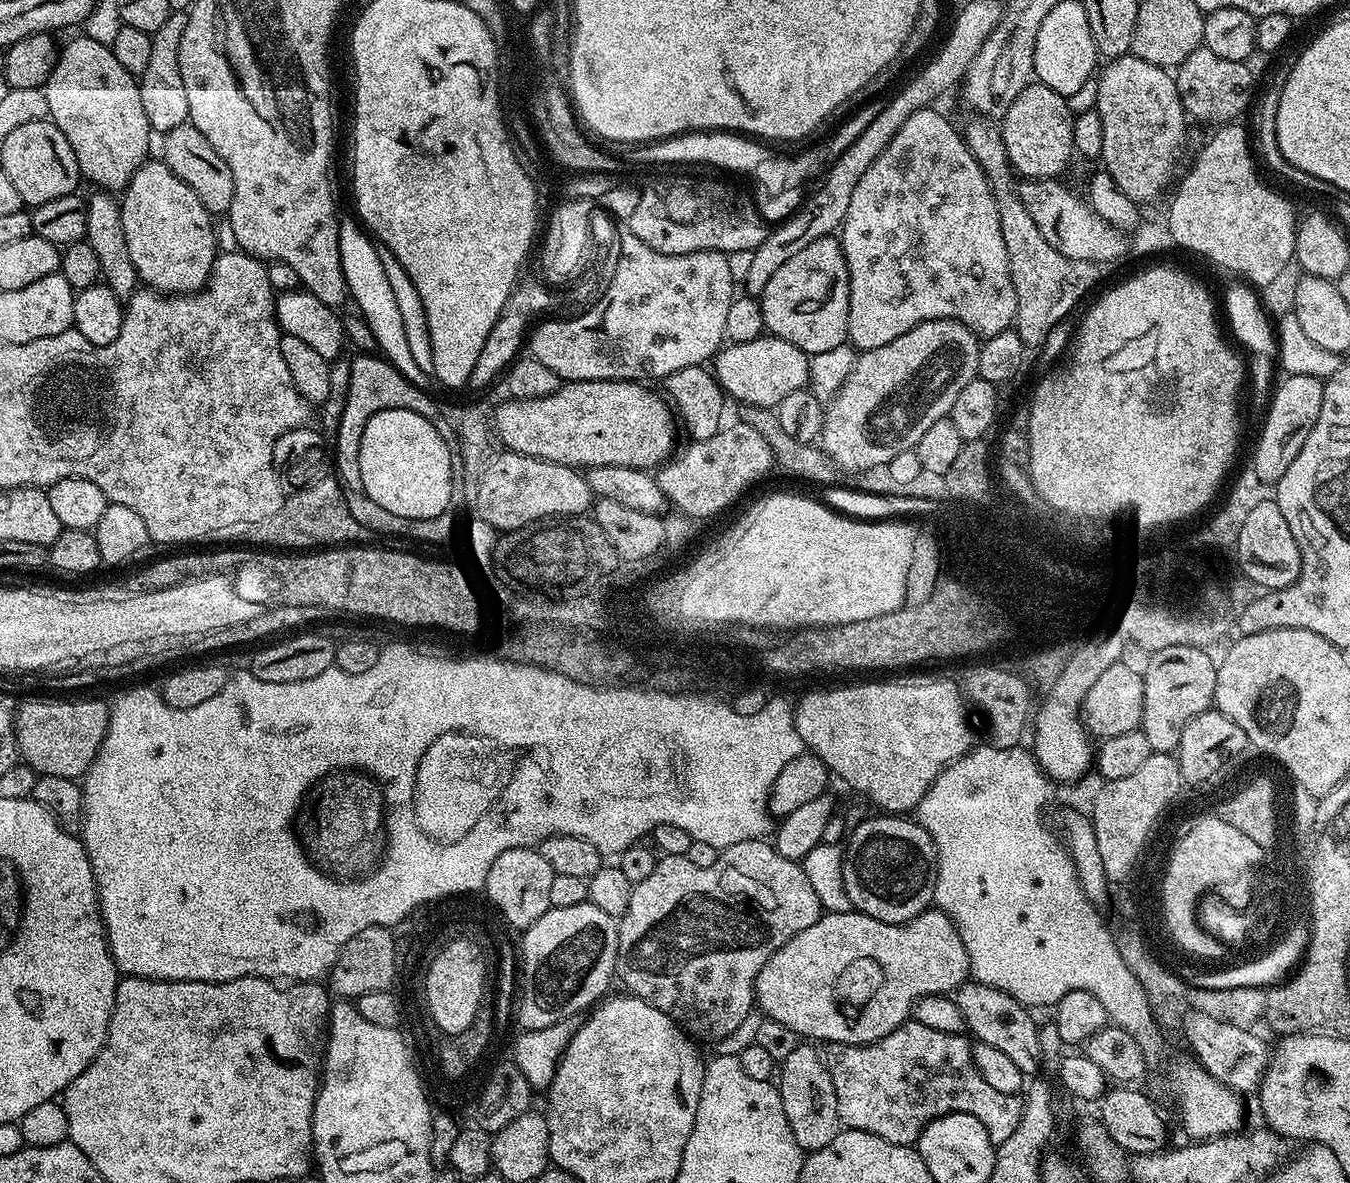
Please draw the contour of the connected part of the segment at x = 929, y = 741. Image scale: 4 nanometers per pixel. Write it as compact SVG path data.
M912 676L909 680L880 680L877 684L820 688L795 701L796 729L805 749L816 753L835 779L837 776L845 780L854 791L873 800L880 807L877 809L885 813L908 814L922 802L926 790L930 790L942 769L974 747L968 712L964 709L966 700L961 685L953 680L943 680L940 676Z

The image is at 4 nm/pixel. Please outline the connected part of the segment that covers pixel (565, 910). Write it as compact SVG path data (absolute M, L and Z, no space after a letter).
M585 902L561 908L551 907L546 914L542 914L542 918L523 929L524 997L518 1000L521 1029L545 1028L554 1026L559 1020L579 1017L580 1011L583 1013L591 1009L609 991L608 983L616 976L617 927L617 921L606 914L606 910Z

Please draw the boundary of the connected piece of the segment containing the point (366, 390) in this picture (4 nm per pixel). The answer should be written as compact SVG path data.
M360 354L360 364L351 364L349 393L346 396L345 409L334 428L336 434L336 468L343 487L348 490L362 489L362 470L360 469L360 447L362 446L362 433L366 430L366 422L374 418L382 410L384 404L392 404L392 400L416 400L416 392L408 388L408 380L391 364L384 368L383 355L372 354L365 360Z

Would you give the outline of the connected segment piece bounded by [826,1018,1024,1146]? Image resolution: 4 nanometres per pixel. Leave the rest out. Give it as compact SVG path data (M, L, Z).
M912 1018L874 1044L836 1046L831 1051L826 1063L838 1098L841 1125L868 1132L891 1144L912 1146L919 1141L922 1131L919 1110L900 1104L918 1103L920 1087L936 1092L928 1100L933 1117L947 1116L949 1112L970 1114L986 1126L990 1142L997 1146L1014 1134L1024 1113L1024 1101L1019 1095L1002 1094L982 1078L975 1065L973 1041L959 1032L932 1030Z

